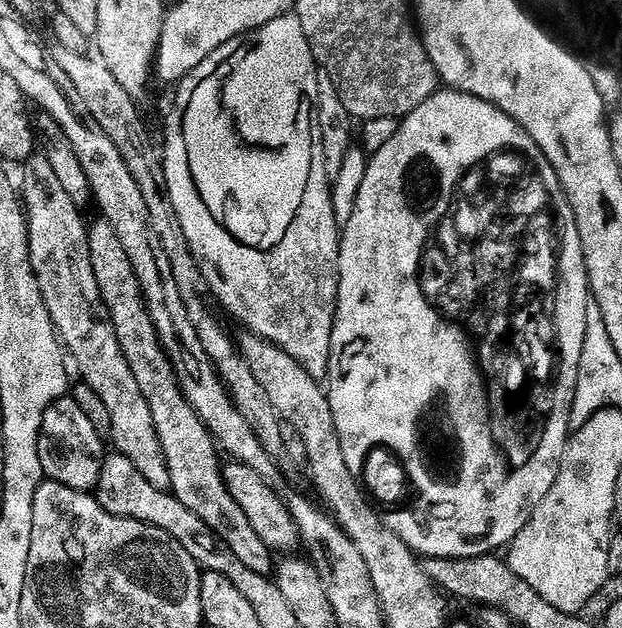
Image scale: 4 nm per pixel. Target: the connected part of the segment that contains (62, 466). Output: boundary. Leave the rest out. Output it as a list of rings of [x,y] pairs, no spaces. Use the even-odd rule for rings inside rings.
[[[62,397],[45,409],[39,434],[41,469],[52,483],[60,483],[74,491],[91,493],[98,488],[103,468],[103,439],[94,421],[83,412],[82,405],[71,398]]]

